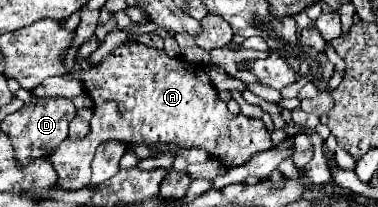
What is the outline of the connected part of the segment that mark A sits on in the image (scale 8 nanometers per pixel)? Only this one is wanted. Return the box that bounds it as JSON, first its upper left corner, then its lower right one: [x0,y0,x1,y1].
[50,39,274,191]

